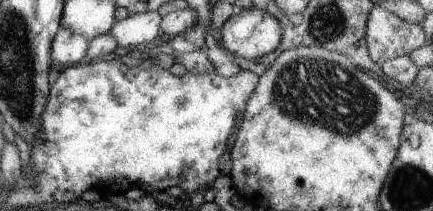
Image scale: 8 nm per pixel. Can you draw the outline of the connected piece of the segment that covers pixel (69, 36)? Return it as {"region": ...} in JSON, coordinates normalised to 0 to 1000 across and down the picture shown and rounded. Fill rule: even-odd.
{"region":[[[143,123],[118,213],[118,284],[148,313],[187,299],[199,270],[203,218],[208,218],[203,180],[171,161],[166,142]]]}

